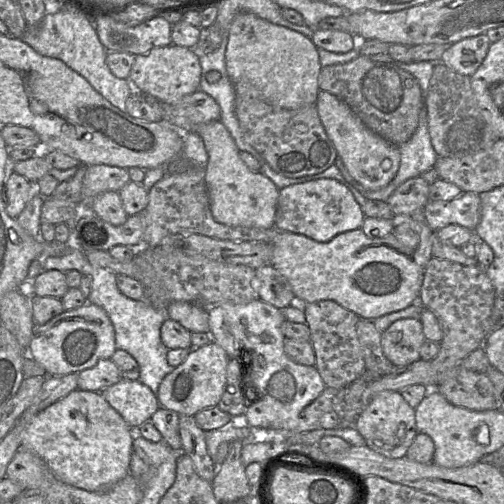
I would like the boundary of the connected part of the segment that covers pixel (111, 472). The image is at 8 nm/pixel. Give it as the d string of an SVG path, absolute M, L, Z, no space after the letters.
M76 389L38 413L21 433L21 449L41 458L60 481L87 491L106 490L129 474L133 430L101 392Z

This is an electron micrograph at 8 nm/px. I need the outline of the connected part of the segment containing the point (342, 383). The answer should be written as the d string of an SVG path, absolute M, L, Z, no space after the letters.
M332 300L305 303L304 314L315 352L315 367L325 386L342 389L361 377L366 371L366 364L356 332L360 317Z

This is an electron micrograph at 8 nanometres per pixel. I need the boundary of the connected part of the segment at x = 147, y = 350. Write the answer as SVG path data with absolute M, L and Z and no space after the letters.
M75 221L69 224L70 236L66 242L70 252L63 256L43 258L43 271L59 270L64 273L77 270L83 276L92 277L92 289L88 297L88 303L97 305L105 310L115 329L116 350L121 349L131 354L139 364L139 381L148 386L157 396L162 380L173 370L168 364L168 349L161 340L161 327L167 318L166 311L159 311L143 300L132 300L123 295L117 287L116 276L113 271L92 265L85 253L75 246L74 229Z

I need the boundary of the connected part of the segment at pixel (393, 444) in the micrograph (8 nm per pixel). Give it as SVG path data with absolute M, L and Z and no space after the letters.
M382 391L375 395L354 421L354 427L364 438L365 445L388 458L404 457L418 434L415 408L397 391Z

